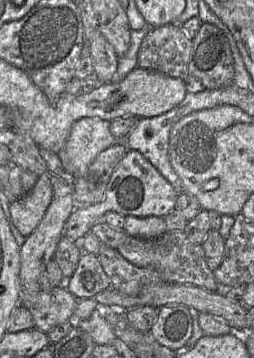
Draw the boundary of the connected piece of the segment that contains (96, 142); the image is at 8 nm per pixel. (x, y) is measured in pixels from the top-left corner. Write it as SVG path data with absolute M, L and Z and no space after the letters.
M95 117L81 118L74 123L69 138L62 151L58 153L63 168L70 175L86 178L90 165L108 147L125 140L118 140L110 132L110 121Z

